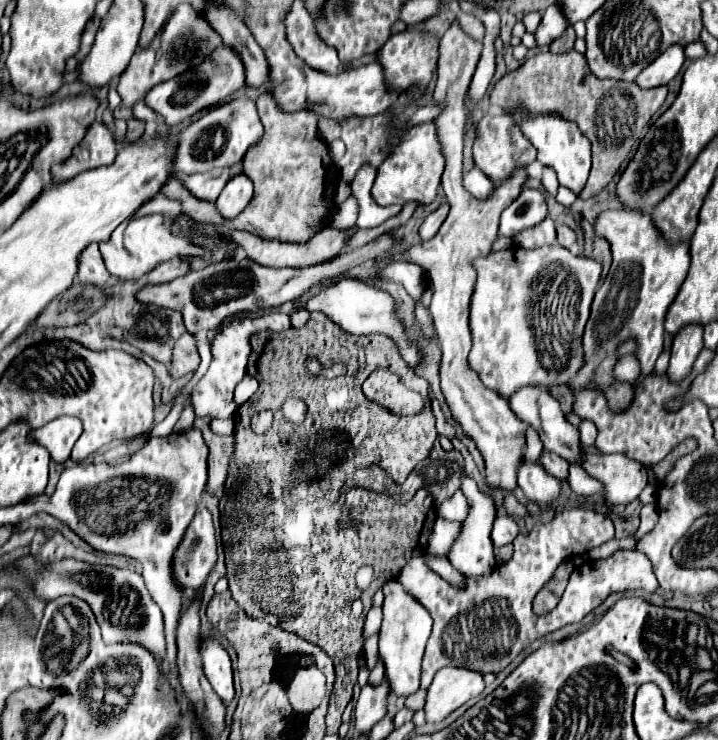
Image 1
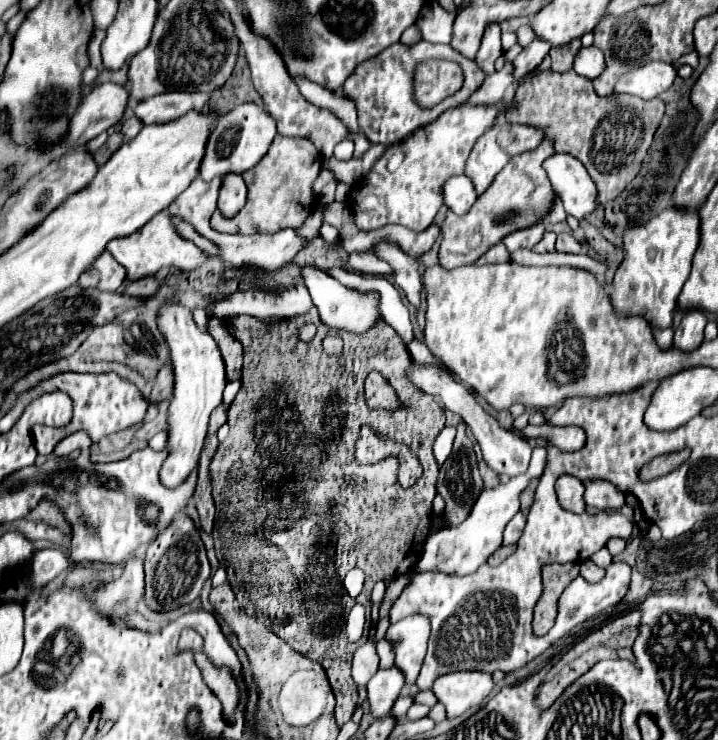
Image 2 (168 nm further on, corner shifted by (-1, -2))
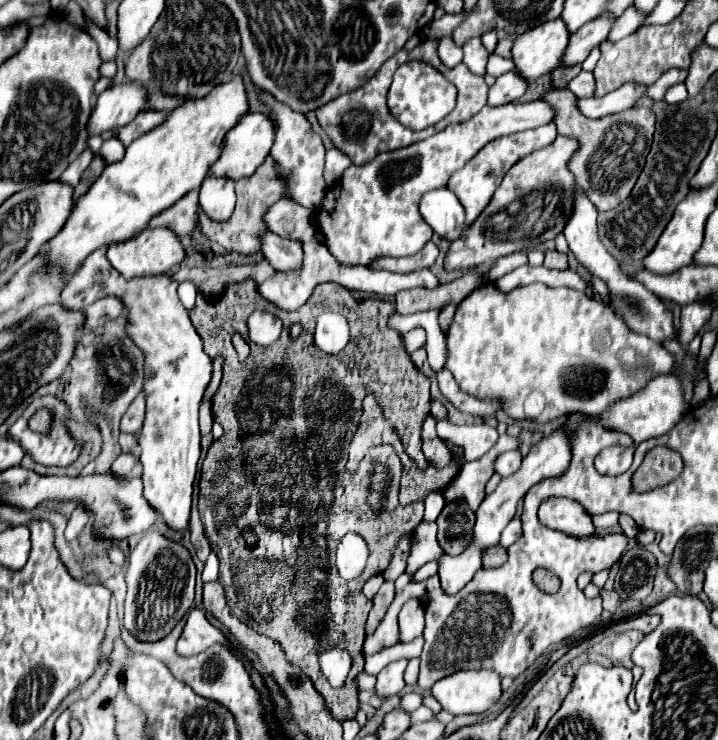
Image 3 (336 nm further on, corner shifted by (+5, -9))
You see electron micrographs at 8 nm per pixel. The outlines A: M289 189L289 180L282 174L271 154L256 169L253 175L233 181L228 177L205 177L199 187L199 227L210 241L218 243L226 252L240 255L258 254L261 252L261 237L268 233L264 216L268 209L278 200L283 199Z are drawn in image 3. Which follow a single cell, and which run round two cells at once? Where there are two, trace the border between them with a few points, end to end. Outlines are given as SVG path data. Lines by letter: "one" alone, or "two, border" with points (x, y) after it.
A: two, border (234, 182), (233, 192), (236, 200), (232, 213), (226, 220), (214, 220), (201, 212)

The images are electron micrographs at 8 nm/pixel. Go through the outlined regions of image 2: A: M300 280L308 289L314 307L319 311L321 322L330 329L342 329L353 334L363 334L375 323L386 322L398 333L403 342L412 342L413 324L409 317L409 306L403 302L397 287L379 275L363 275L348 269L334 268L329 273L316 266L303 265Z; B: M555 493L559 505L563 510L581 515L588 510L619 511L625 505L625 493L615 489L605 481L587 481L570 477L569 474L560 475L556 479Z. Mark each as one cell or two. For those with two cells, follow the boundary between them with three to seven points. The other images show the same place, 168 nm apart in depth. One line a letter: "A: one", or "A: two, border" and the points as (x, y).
A: two, border (328, 275), (360, 293), (373, 292), (377, 296), (376, 307), (381, 320)
B: two, border (583, 482), (583, 498), (588, 509)

